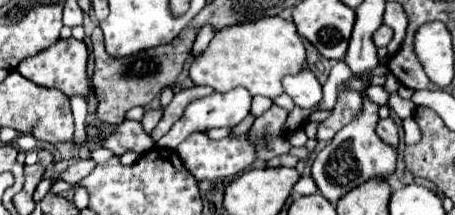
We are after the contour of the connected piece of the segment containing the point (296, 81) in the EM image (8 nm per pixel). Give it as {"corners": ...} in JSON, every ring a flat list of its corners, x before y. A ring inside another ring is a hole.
{"corners":[[303,68,297,74,287,74,283,78,283,88,299,108,313,108,321,100,321,84,309,68]]}

